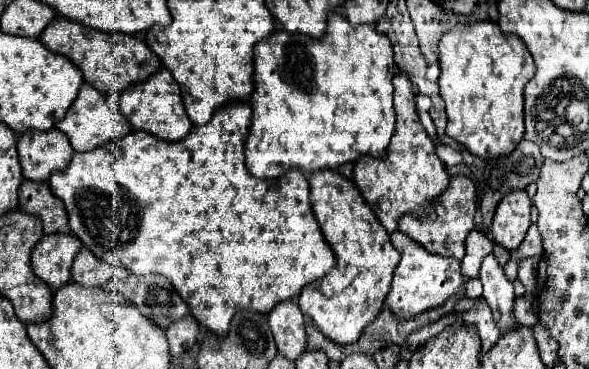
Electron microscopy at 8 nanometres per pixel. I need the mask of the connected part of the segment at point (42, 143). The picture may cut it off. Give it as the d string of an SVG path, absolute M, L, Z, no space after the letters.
M26 131L18 135L18 155L26 179L46 183L54 171L66 171L74 149L62 131Z

